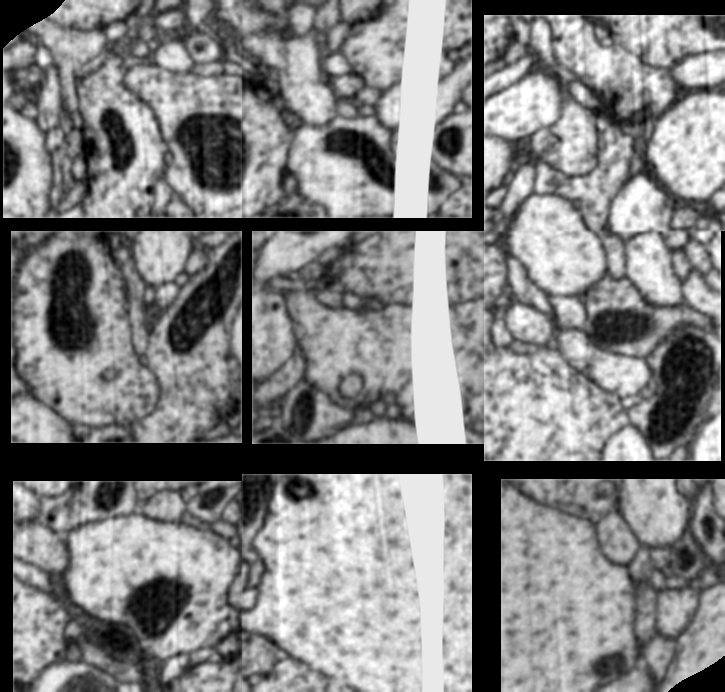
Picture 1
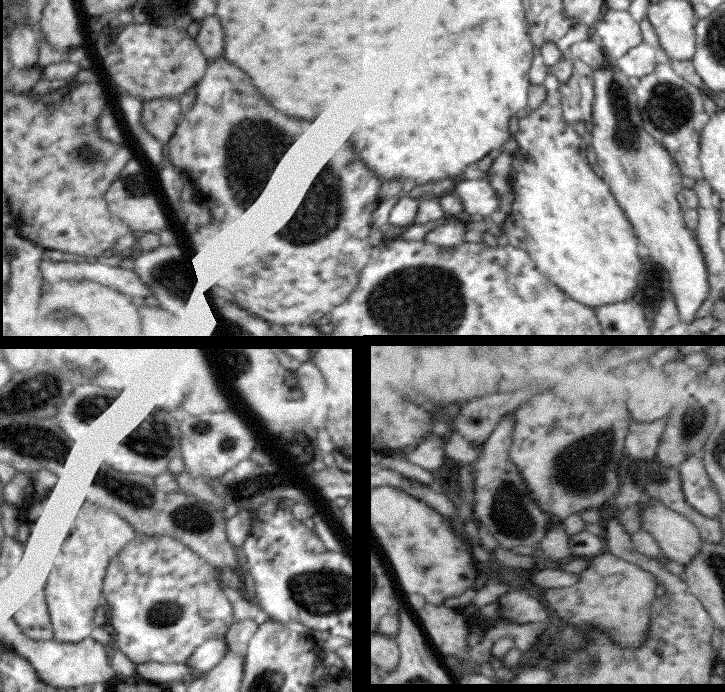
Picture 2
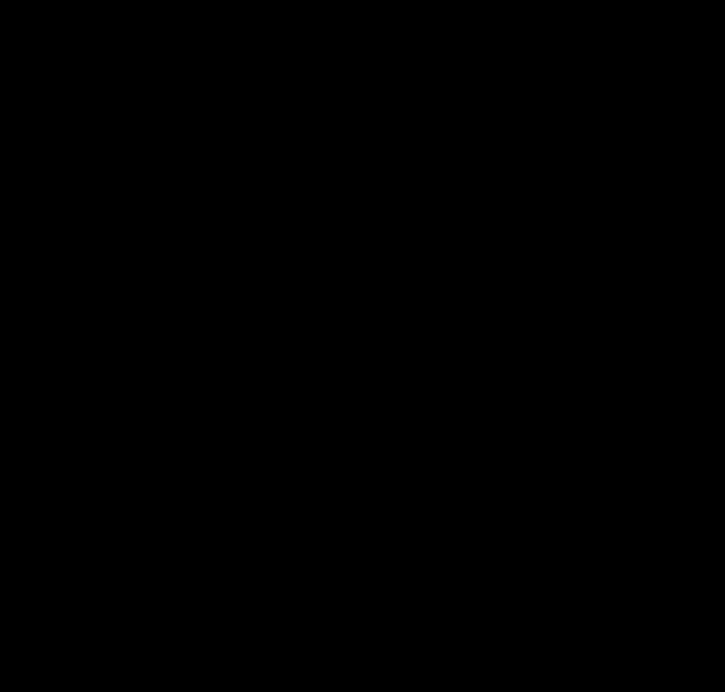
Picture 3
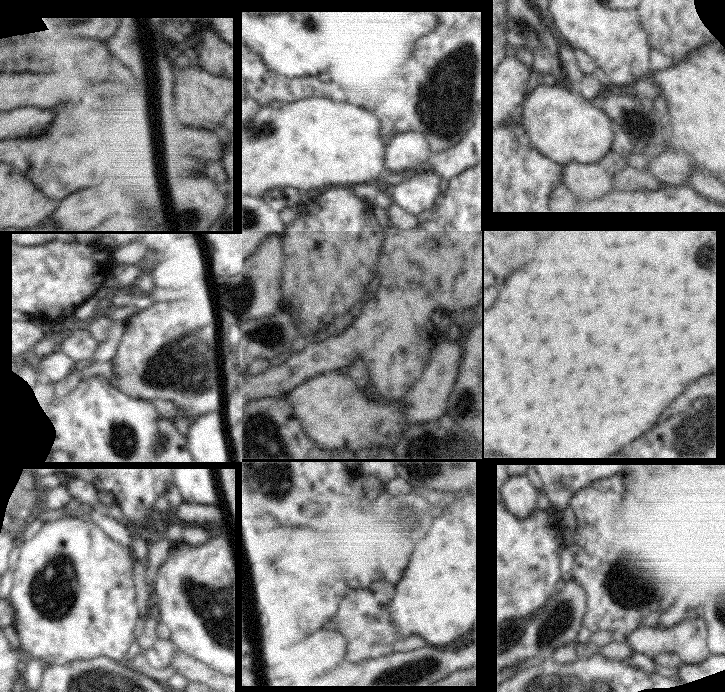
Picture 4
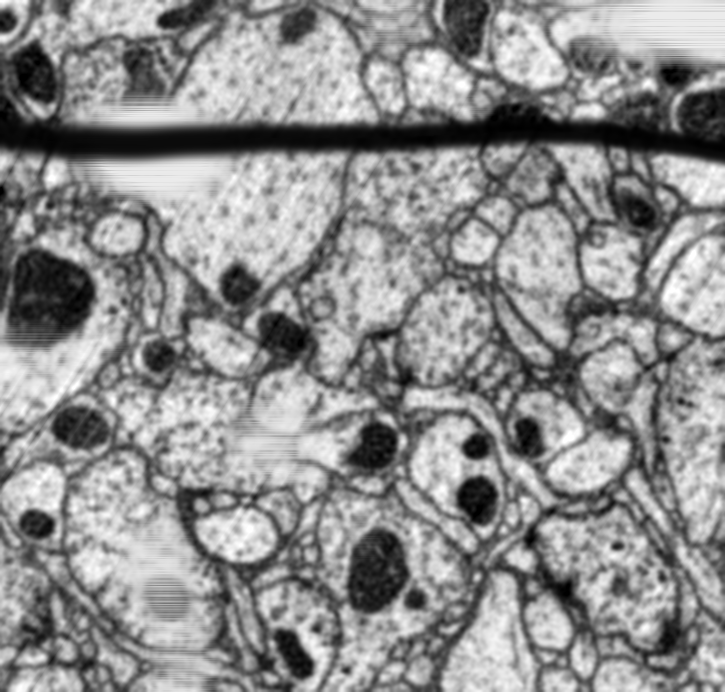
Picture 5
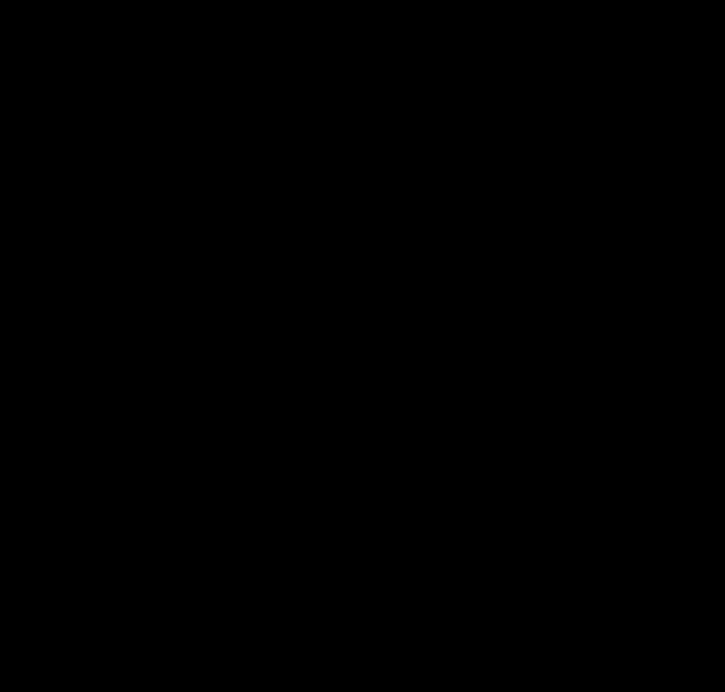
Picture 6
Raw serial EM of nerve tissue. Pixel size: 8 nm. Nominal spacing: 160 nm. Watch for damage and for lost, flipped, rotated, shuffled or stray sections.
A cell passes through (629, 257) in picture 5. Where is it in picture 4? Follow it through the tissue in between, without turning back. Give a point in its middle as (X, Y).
(299, 44)

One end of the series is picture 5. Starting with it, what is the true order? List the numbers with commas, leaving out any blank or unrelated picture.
5, 1, 4, 2

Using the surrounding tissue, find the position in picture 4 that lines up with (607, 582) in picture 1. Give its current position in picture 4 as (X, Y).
(623, 243)

